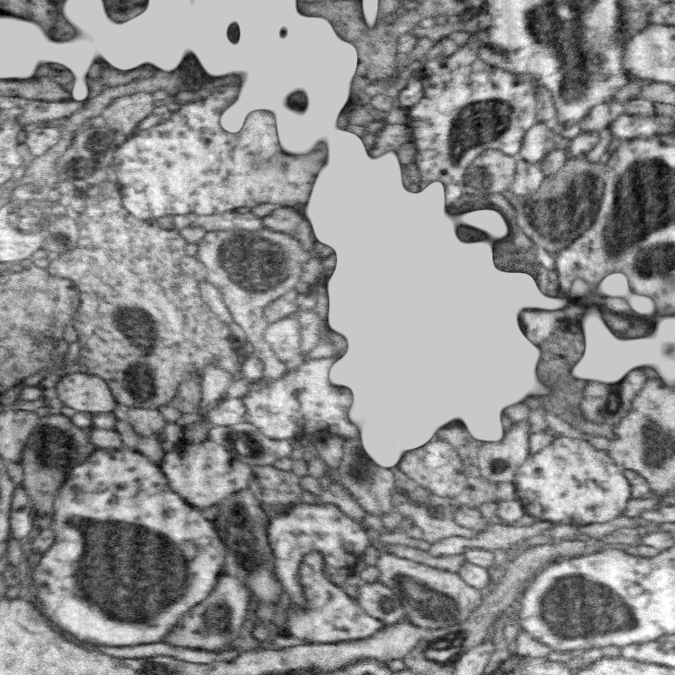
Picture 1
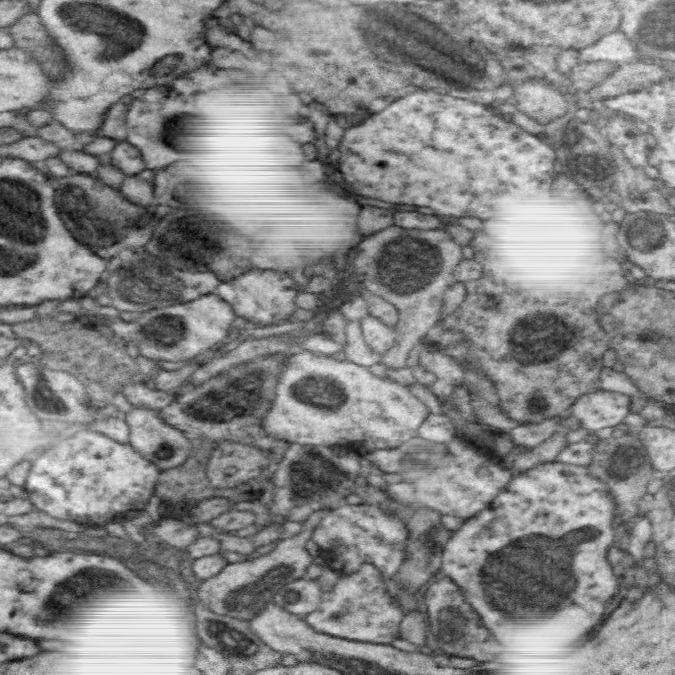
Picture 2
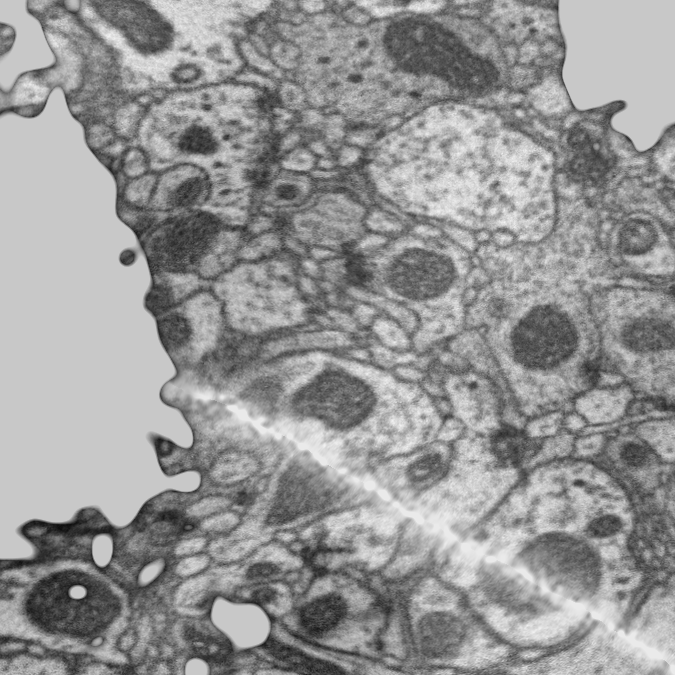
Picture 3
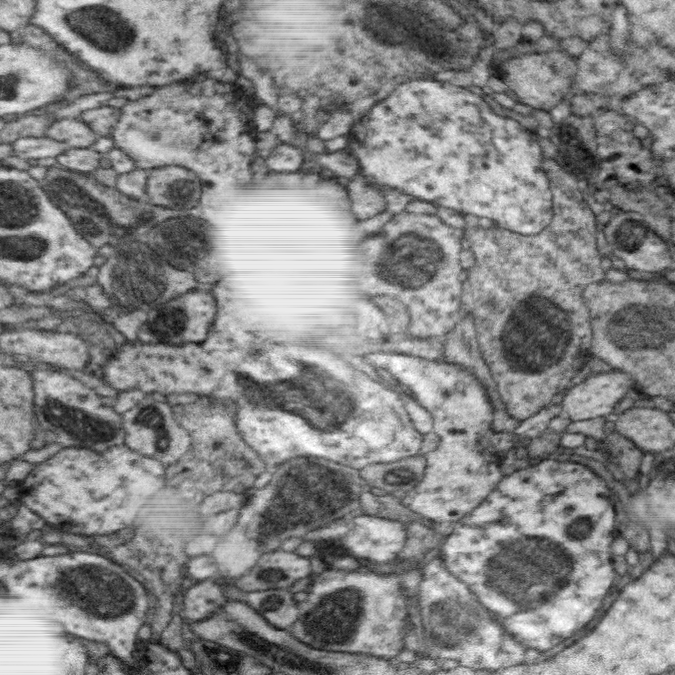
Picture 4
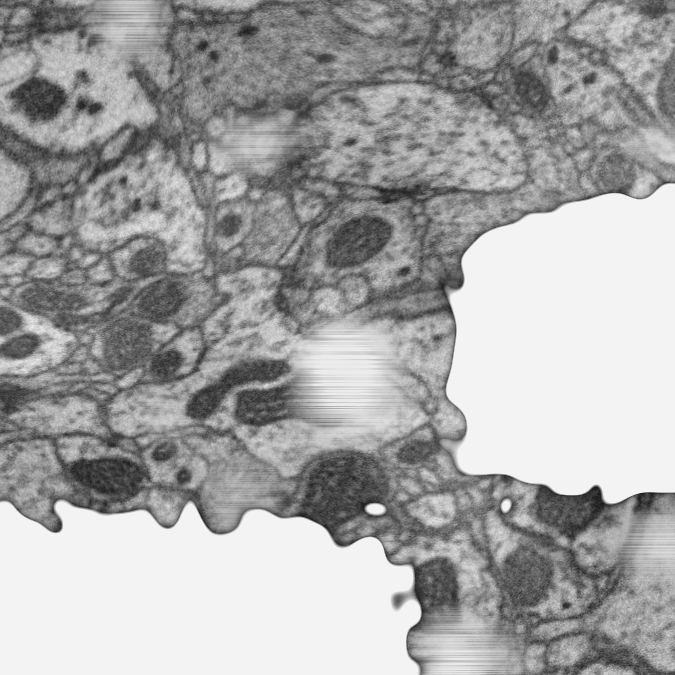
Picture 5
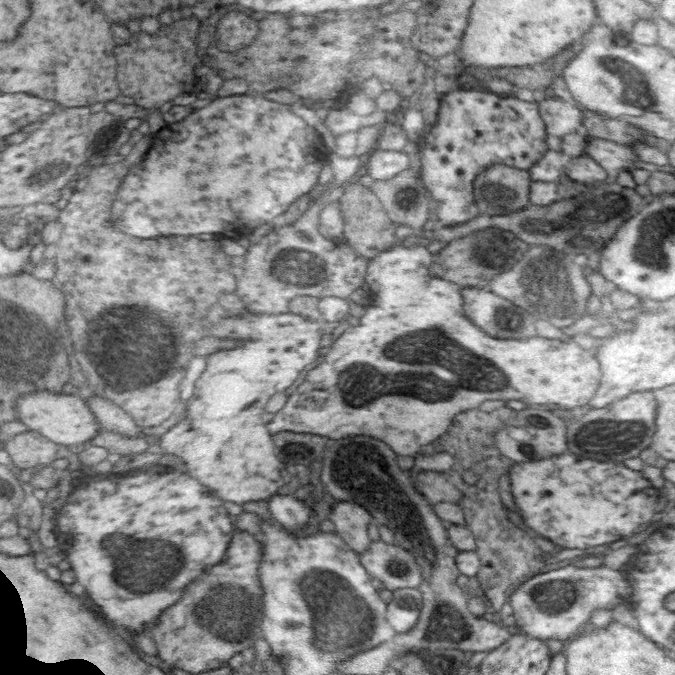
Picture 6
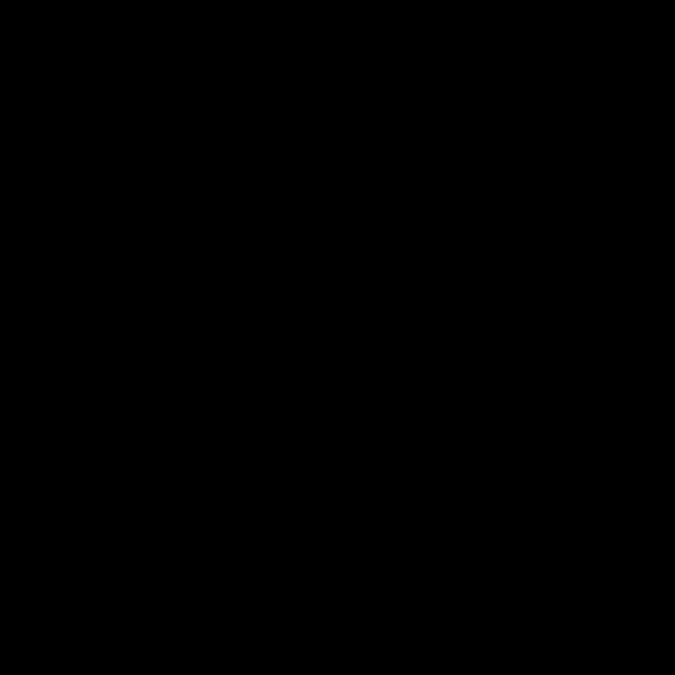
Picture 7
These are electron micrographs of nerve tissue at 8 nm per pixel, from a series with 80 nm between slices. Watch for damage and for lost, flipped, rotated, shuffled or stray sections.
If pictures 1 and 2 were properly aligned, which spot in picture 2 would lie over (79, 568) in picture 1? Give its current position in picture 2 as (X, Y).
(575, 579)

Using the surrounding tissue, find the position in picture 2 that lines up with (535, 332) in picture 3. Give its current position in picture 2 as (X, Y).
(531, 331)

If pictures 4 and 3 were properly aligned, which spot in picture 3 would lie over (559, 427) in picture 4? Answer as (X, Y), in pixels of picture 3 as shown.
(573, 428)

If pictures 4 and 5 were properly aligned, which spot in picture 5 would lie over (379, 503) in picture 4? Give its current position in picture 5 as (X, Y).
(417, 479)

